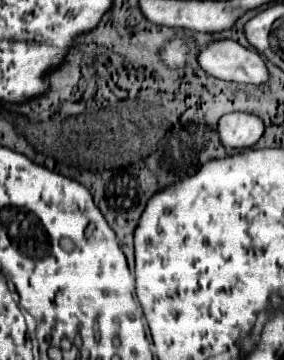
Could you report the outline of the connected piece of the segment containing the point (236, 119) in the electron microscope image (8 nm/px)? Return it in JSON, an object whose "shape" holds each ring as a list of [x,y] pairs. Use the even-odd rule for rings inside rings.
{"shape":[[[230,112],[218,122],[218,136],[224,148],[242,150],[252,148],[264,132],[262,120],[246,112]]]}

